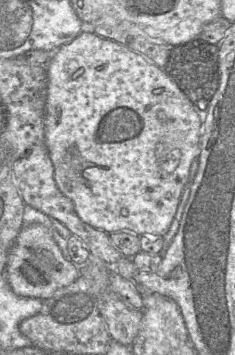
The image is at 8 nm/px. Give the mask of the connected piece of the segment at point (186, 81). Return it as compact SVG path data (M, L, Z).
M198 36L185 45L172 47L168 64L164 70L193 103L209 103L219 85L218 45L210 44Z

